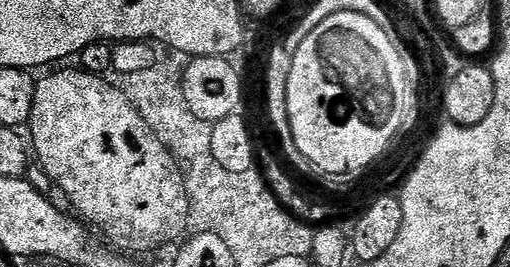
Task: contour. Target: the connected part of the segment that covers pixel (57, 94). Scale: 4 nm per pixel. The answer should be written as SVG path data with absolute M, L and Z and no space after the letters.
M80 67L60 69L53 71L58 73L50 77L42 76L37 82L35 107L27 126L36 164L38 161L45 168L46 175L82 213L80 216L90 226L102 229L118 245L114 245L118 250L157 249L160 245L177 242L177 235L185 225L186 199L173 161L145 129L127 95L123 95L116 85L104 76L87 73Z

